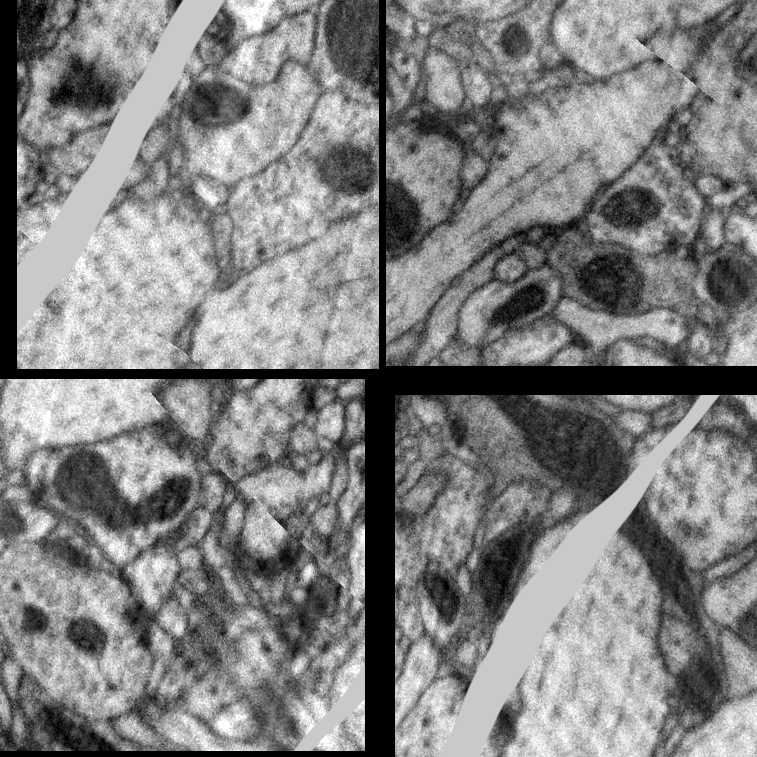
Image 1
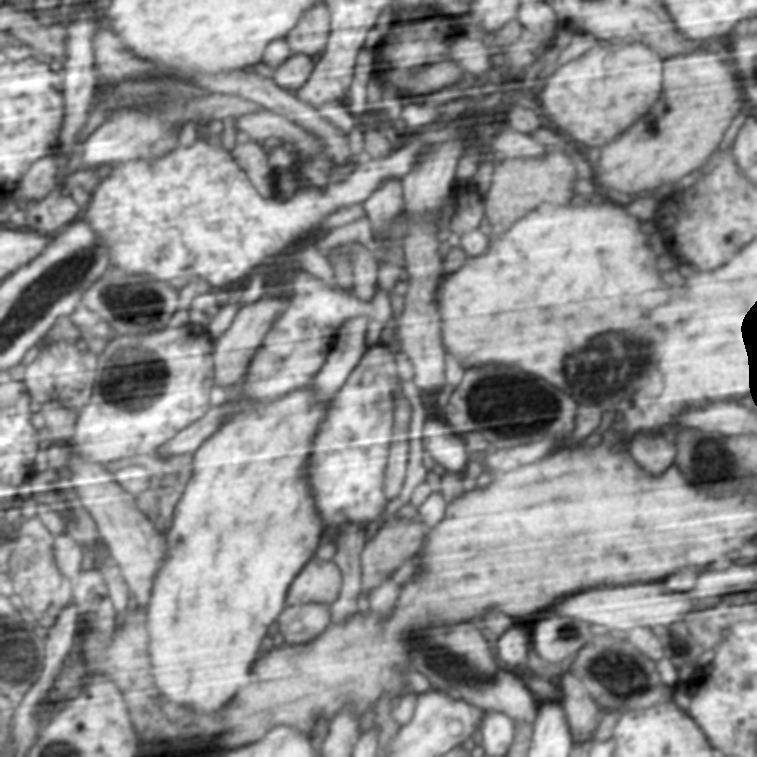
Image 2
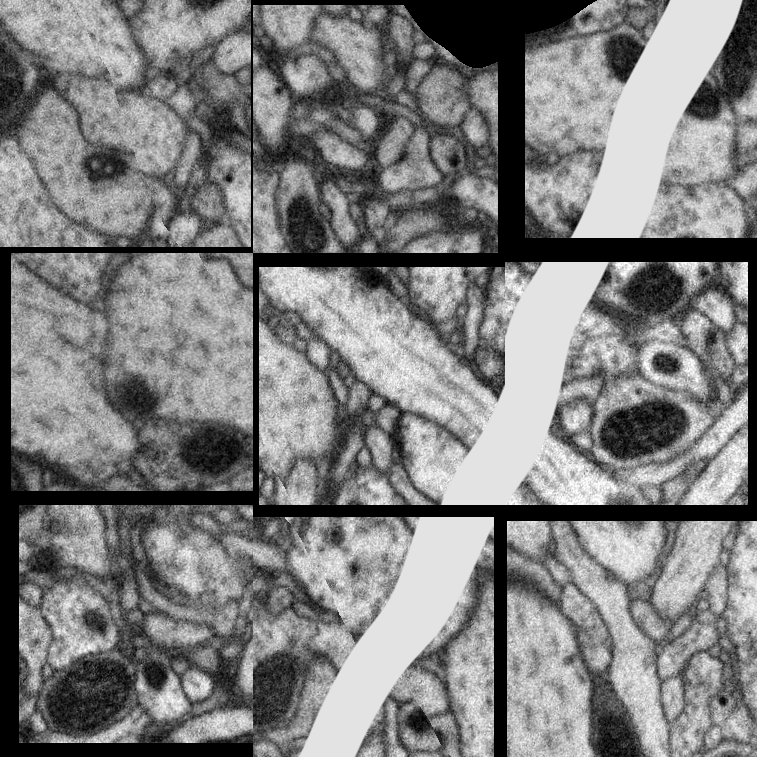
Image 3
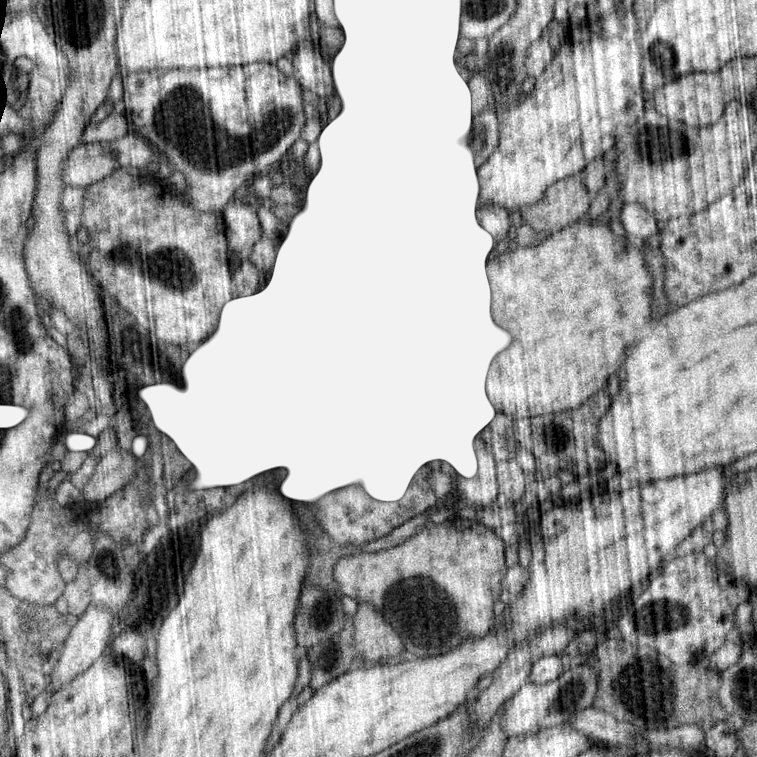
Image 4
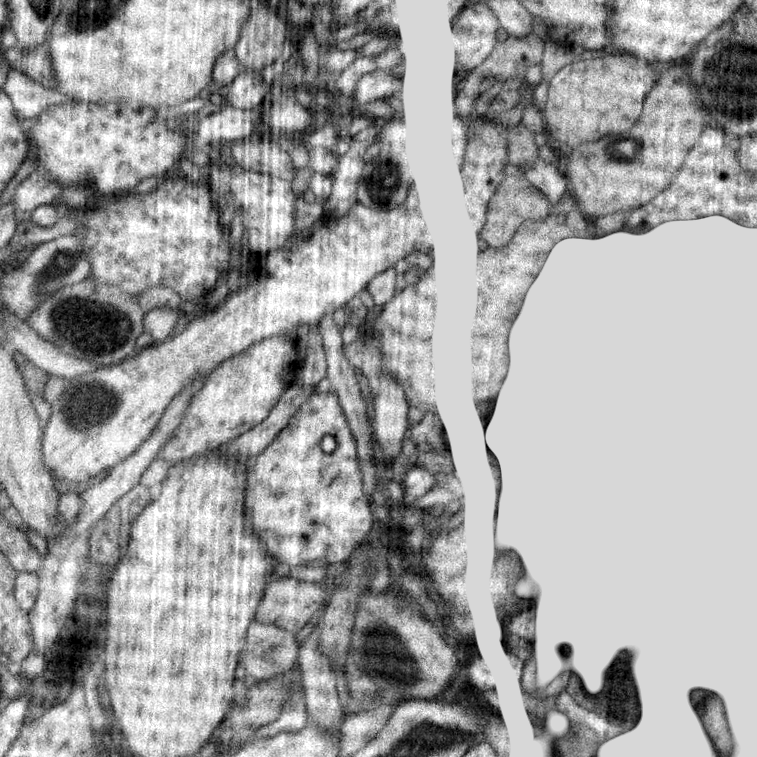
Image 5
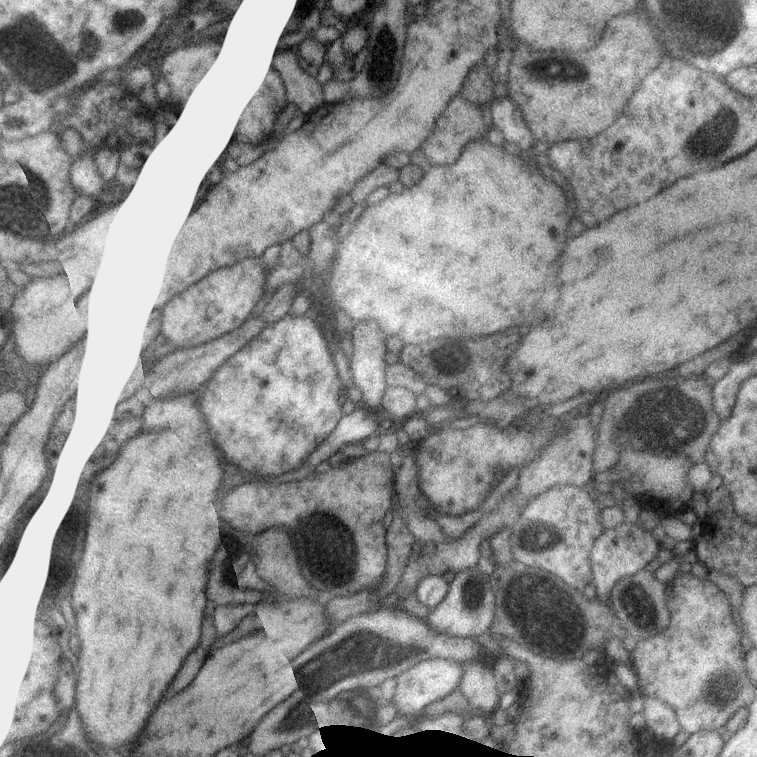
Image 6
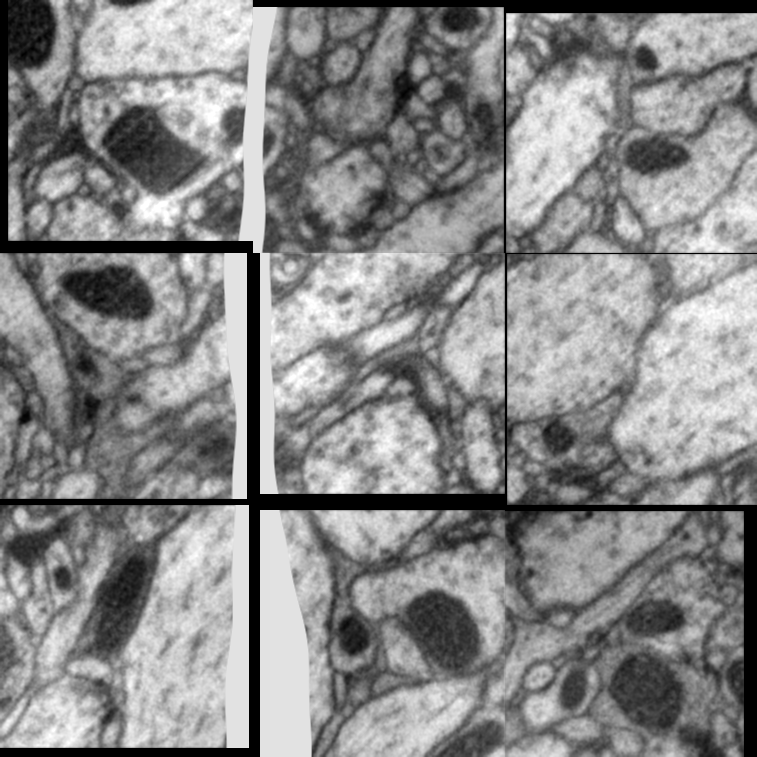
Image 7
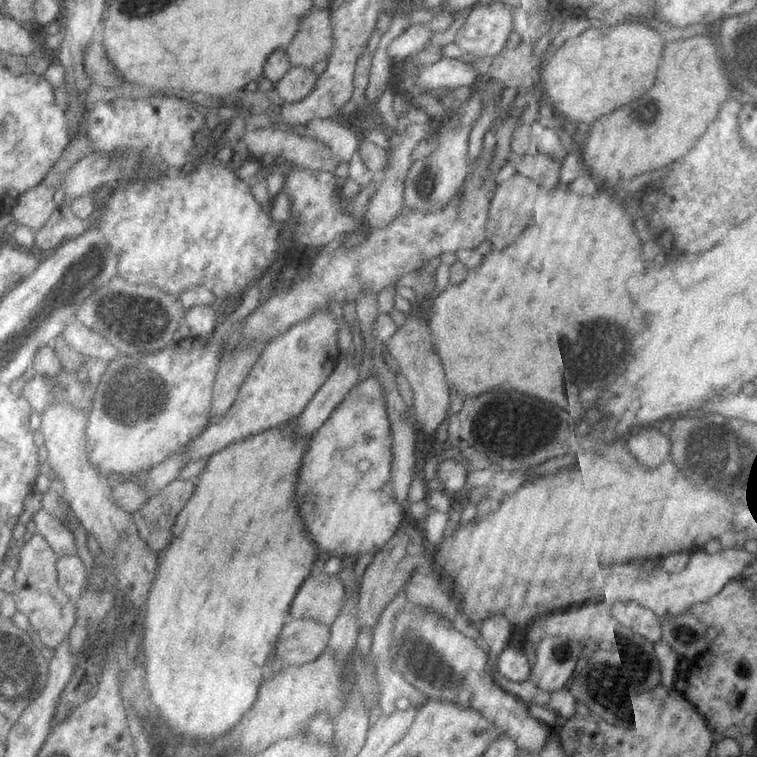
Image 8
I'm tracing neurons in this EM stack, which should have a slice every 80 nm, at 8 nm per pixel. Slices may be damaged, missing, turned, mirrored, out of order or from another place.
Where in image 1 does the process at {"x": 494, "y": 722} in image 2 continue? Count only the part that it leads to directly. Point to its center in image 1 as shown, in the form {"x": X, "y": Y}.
{"x": 534, "y": 344}

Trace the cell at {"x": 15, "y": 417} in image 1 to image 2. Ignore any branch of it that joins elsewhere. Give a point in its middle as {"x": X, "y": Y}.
{"x": 197, "y": 12}

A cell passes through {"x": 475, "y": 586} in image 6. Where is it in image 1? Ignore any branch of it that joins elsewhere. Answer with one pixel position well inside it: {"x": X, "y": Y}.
{"x": 491, "y": 309}

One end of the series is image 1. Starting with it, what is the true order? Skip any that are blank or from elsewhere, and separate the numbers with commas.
1, 4, 7, 6, 3, 5, 8, 2

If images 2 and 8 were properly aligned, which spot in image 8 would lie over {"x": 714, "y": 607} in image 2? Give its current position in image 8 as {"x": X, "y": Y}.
{"x": 711, "y": 590}

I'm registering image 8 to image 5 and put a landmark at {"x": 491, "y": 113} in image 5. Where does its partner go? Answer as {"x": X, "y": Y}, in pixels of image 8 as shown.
{"x": 497, "y": 115}

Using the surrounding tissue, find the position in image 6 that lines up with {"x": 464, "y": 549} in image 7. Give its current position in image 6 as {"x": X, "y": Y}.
{"x": 349, "y": 466}

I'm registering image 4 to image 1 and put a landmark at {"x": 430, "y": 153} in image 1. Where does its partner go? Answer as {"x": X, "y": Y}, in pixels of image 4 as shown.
{"x": 464, "y": 551}

